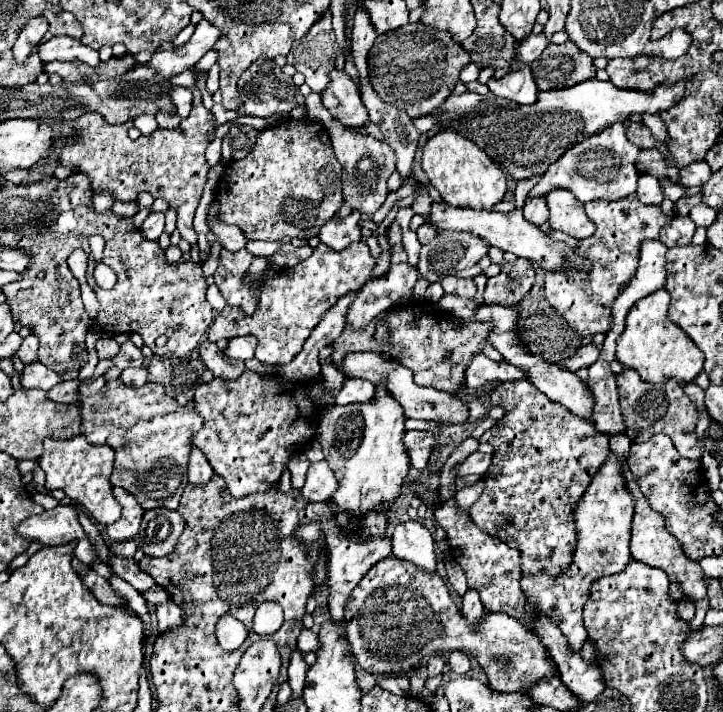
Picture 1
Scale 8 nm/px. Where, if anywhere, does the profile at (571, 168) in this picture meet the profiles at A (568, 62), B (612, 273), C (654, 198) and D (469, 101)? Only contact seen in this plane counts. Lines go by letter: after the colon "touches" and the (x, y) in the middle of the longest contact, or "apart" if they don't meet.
A: apart
B: touches (609, 200)
C: touches (637, 183)
D: touches (580, 142)

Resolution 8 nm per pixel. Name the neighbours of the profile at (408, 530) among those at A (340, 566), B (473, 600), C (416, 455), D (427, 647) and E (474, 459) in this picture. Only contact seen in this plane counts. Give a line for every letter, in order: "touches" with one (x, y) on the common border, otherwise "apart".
A: touches (391, 544)
B: apart
C: apart
D: touches (413, 564)
E: apart

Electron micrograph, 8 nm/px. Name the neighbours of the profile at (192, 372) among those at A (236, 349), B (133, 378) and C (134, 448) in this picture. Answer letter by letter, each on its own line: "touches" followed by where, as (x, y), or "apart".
A: apart
B: touches (147, 375)
C: touches (168, 394)

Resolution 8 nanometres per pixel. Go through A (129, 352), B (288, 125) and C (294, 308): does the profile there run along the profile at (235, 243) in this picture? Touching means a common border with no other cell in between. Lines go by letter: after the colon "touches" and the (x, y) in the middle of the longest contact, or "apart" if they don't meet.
A: apart
B: touches (229, 224)
C: apart

